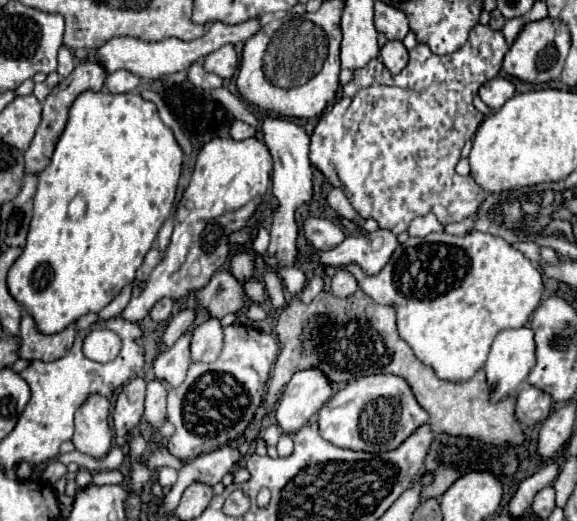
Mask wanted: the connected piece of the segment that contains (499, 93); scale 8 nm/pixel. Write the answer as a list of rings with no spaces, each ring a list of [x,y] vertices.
[[[497,76],[497,78],[489,80],[487,84],[483,84],[483,86],[479,88],[481,100],[483,100],[489,108],[493,108],[493,110],[501,108],[513,94],[515,94],[513,82],[507,80],[507,78],[503,78],[503,76]]]

